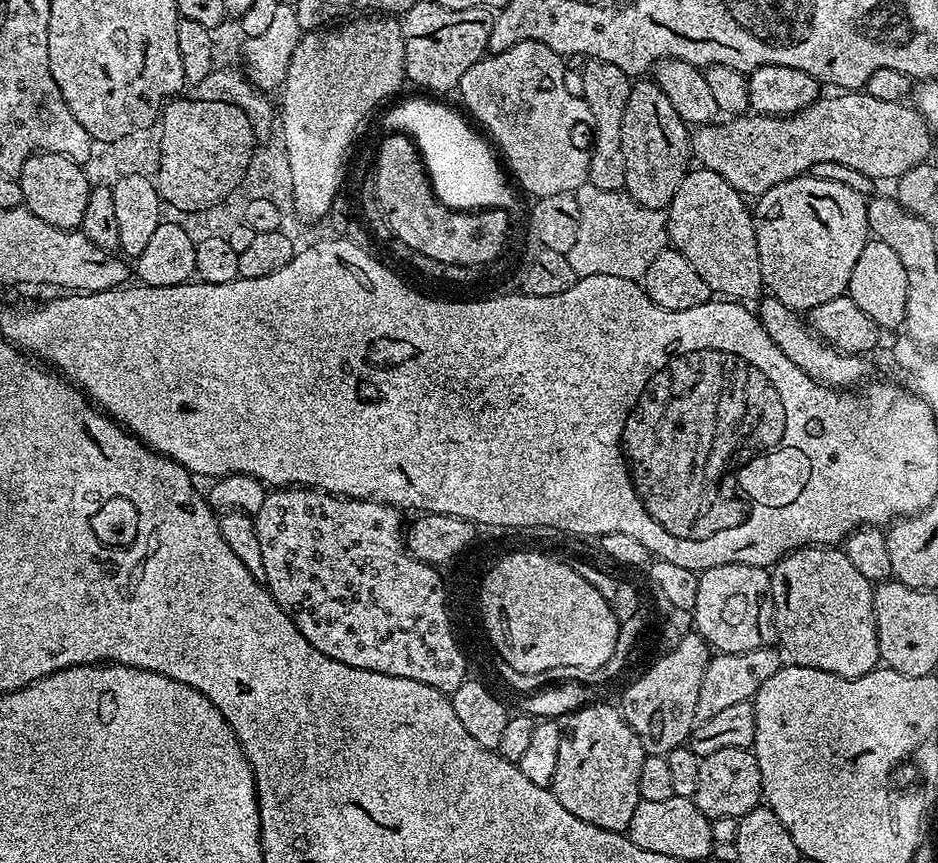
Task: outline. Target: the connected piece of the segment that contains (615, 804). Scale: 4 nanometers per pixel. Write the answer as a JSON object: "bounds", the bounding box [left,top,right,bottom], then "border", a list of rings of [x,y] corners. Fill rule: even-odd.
{"bounds":[550,703,646,833],"border":[[[589,703],[580,708],[571,717],[572,729],[567,729],[562,746],[558,746],[558,766],[554,769],[554,778],[550,785],[553,794],[582,822],[590,822],[602,830],[627,833],[630,818],[640,804],[638,778],[642,775],[642,764],[646,755],[638,734],[624,720],[623,711],[612,704]]]}

